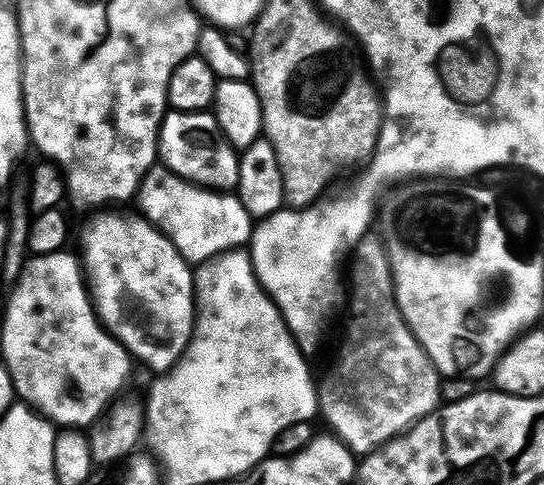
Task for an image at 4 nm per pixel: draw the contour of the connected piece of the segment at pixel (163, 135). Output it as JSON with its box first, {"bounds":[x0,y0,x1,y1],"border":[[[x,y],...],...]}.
{"bounds":[158,112,240,191],"border":[[[167,112],[158,130],[158,157],[161,164],[177,177],[199,187],[209,187],[214,191],[229,190],[229,185],[231,188],[238,180],[240,157],[229,144],[222,143],[217,149],[219,138],[210,134],[215,129],[216,117],[213,112]]]}

